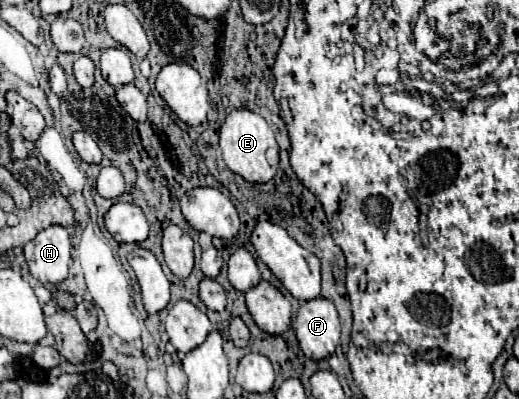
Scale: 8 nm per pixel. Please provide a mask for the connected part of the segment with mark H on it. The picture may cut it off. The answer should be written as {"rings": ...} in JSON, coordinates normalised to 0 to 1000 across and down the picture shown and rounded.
{"rings":[[[94,566],[44,617],[48,657],[64,697],[83,712],[114,712],[137,662],[137,591],[121,566]]]}

